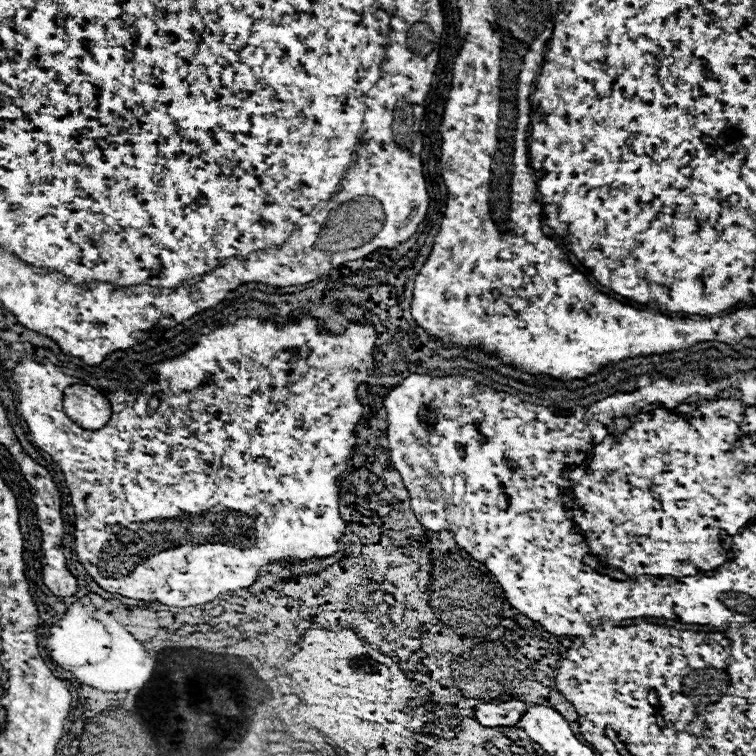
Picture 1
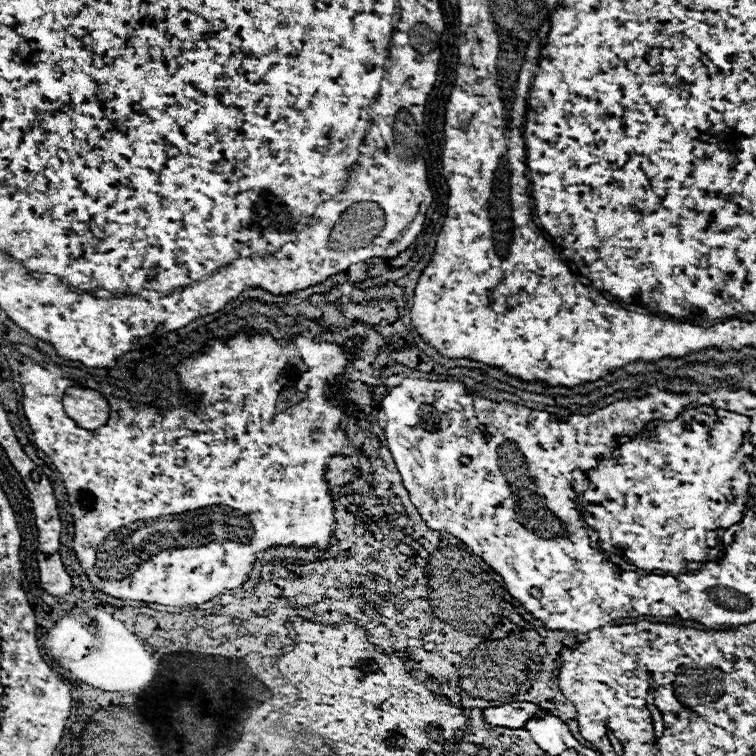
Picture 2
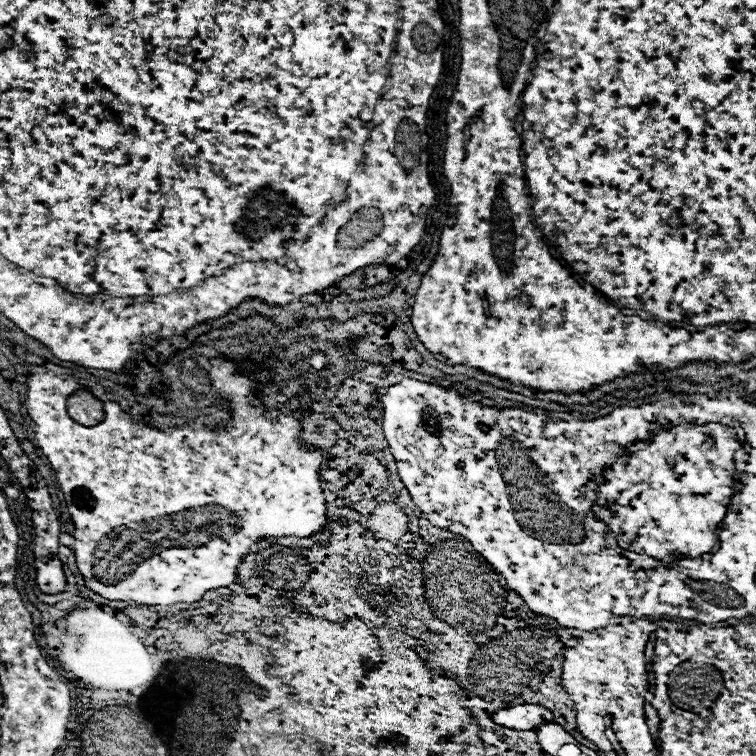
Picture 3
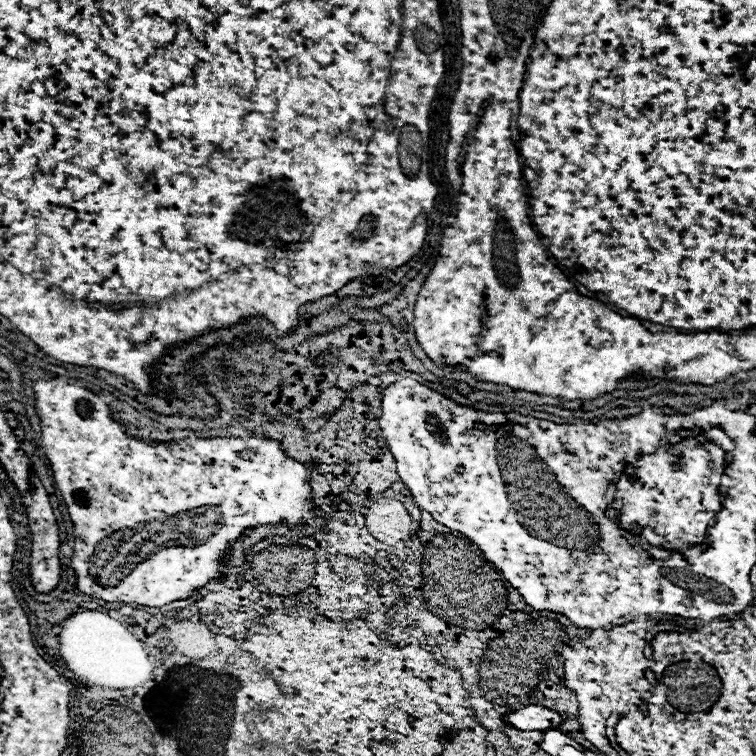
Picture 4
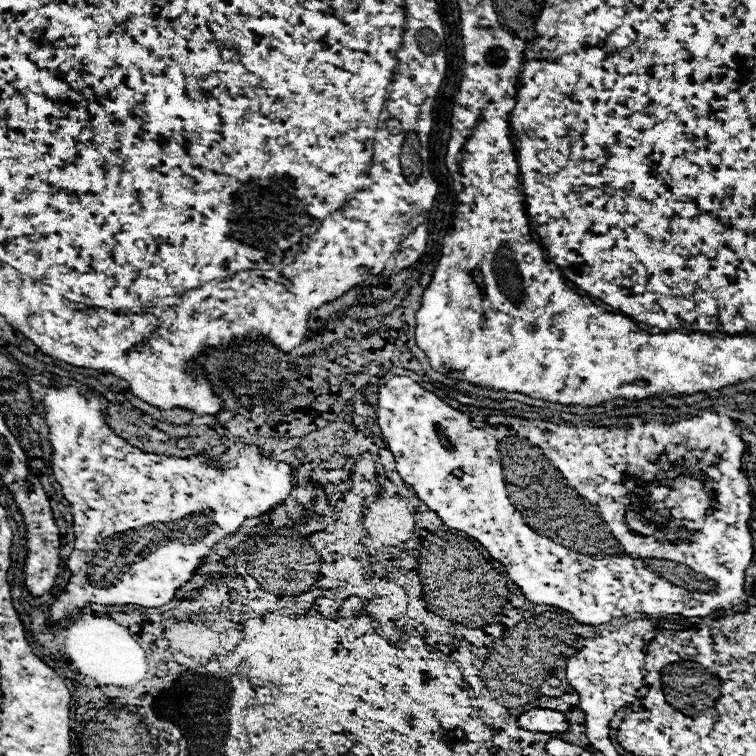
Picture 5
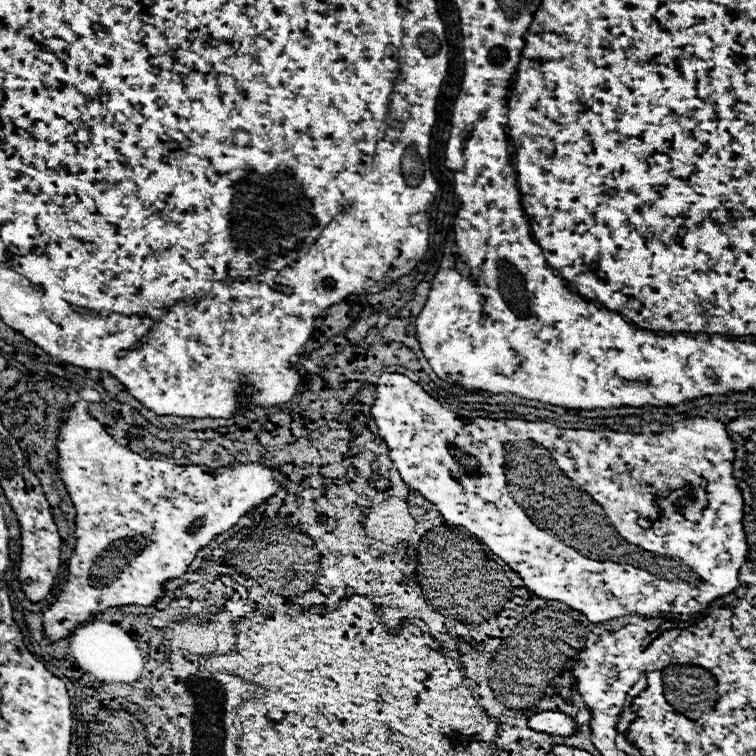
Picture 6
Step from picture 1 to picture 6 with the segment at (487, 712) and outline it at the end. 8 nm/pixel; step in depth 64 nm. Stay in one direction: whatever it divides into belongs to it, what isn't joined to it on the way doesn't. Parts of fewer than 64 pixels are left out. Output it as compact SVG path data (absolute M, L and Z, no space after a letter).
M538 712L528 720L528 726L532 730L556 734L556 736L572 736L578 730L578 724L574 722L574 718L562 712Z

